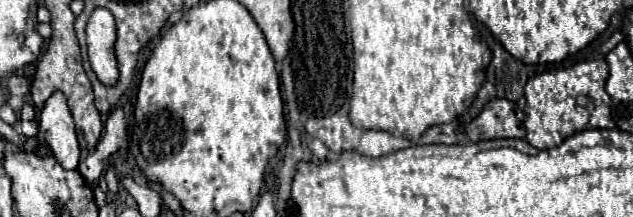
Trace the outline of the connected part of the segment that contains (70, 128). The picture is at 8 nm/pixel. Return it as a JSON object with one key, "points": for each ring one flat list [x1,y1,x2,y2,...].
{"points":[[53,93,39,111,39,131,43,131,55,159,63,169,77,169,81,147,75,135,75,125,63,93]]}

